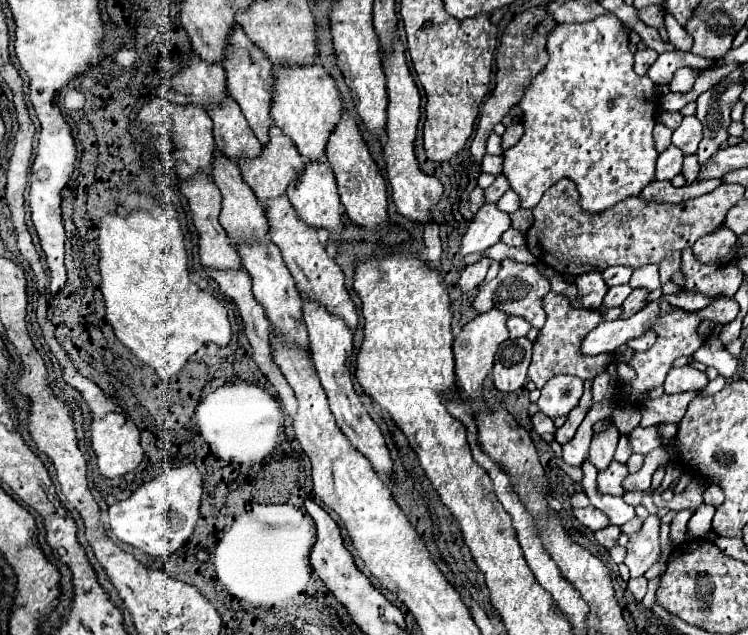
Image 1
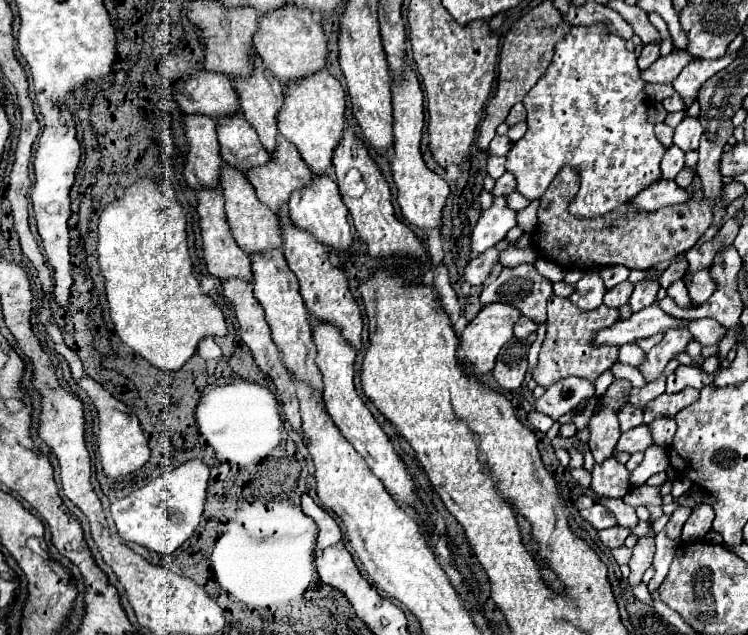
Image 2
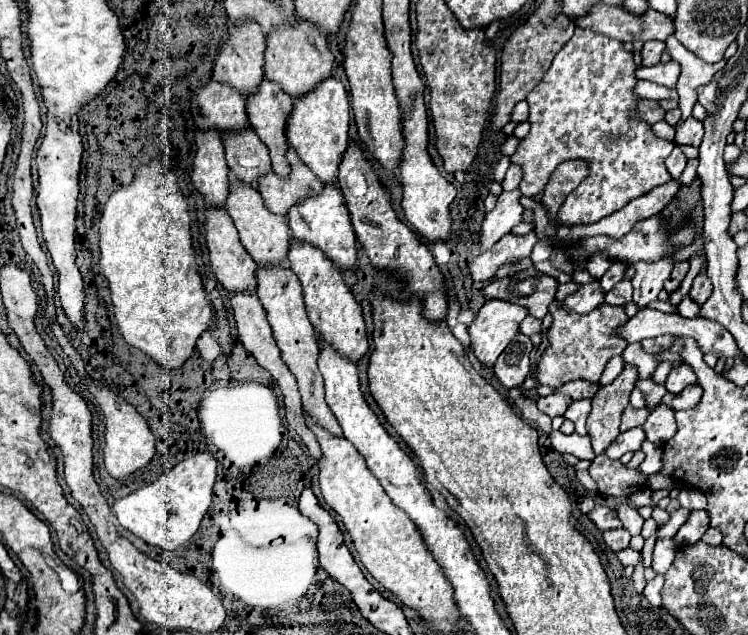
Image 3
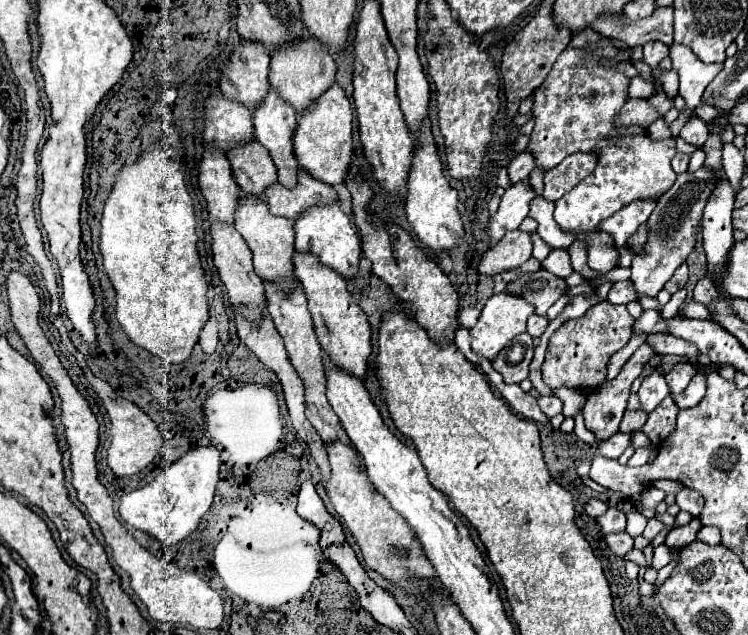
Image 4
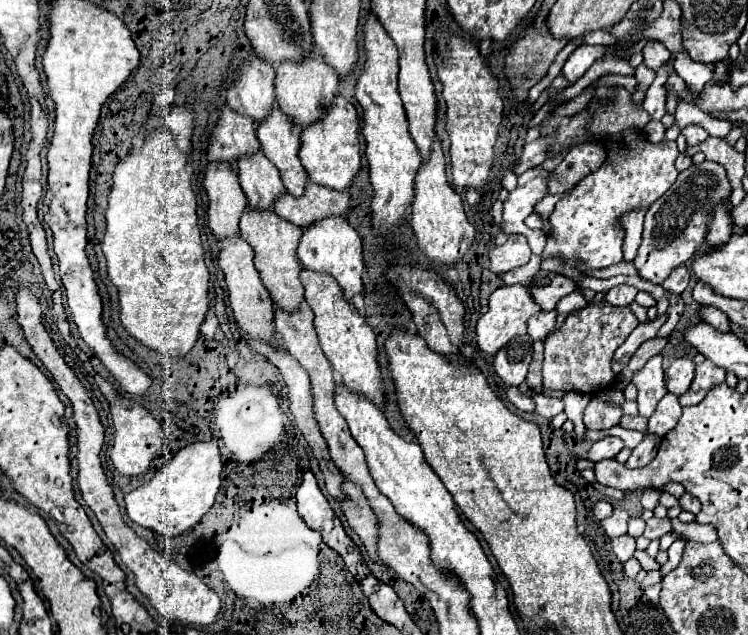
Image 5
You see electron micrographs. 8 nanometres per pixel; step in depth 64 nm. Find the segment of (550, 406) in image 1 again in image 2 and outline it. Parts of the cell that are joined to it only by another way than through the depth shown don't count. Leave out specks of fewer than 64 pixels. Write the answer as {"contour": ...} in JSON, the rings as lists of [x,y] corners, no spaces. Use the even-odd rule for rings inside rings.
{"contour":[[[568,378],[560,380],[546,388],[546,394],[536,400],[536,410],[548,414],[552,420],[558,420],[562,414],[570,412],[582,400],[592,398],[596,394],[594,384],[582,378]]]}

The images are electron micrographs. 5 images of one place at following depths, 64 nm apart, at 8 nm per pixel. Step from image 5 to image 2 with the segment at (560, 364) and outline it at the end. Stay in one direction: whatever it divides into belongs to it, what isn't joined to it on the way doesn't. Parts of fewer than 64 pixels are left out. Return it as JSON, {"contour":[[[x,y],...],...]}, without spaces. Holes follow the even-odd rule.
{"contour":[[[550,296],[548,300],[548,332],[546,340],[540,350],[538,366],[532,372],[532,378],[540,386],[550,386],[558,380],[564,380],[568,376],[580,376],[590,382],[594,382],[604,370],[608,370],[618,360],[620,346],[606,346],[606,344],[594,344],[594,334],[602,328],[608,328],[620,320],[618,308],[610,308],[602,304],[600,308],[592,312],[580,312],[568,298]]]}

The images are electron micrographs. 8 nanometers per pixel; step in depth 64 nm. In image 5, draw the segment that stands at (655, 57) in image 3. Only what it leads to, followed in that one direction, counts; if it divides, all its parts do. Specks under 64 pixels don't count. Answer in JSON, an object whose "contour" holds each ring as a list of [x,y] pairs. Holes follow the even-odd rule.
{"contour":[[[658,40],[646,42],[642,54],[644,54],[644,64],[648,68],[652,68],[652,70],[658,70],[662,64],[666,64],[672,58],[672,54],[668,52],[668,48],[664,48],[664,44],[658,42]]]}

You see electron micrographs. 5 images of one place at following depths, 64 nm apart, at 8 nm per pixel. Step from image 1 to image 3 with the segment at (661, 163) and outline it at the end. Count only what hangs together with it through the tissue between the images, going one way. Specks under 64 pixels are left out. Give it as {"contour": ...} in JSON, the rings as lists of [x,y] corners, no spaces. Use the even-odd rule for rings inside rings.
{"contour":[[[676,146],[674,148],[674,152],[668,156],[668,160],[666,160],[666,168],[668,168],[668,172],[672,172],[672,176],[678,180],[680,178],[680,174],[684,172],[684,168],[686,168],[686,162],[688,162],[688,158],[682,154],[682,150]]]}

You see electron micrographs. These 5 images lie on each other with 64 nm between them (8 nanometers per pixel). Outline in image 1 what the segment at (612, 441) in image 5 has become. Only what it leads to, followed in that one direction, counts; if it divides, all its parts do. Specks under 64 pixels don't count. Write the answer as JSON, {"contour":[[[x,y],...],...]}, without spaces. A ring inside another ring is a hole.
{"contour":[[[650,426],[650,428],[634,428],[630,434],[628,434],[628,444],[632,448],[632,452],[638,452],[638,454],[648,454],[650,450],[654,450],[656,446],[660,446],[660,434],[658,434],[658,428],[656,426]]]}

